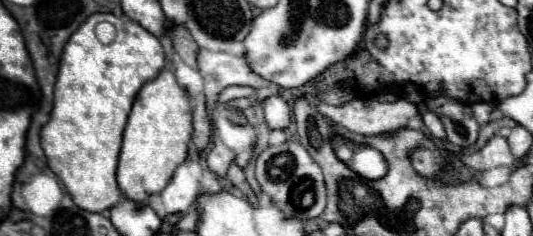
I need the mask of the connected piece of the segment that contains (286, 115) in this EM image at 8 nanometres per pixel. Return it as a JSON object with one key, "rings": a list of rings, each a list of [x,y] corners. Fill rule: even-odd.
{"rings":[[[270,95],[262,101],[266,123],[272,129],[284,129],[288,127],[292,119],[292,105],[282,97],[282,95]]]}

